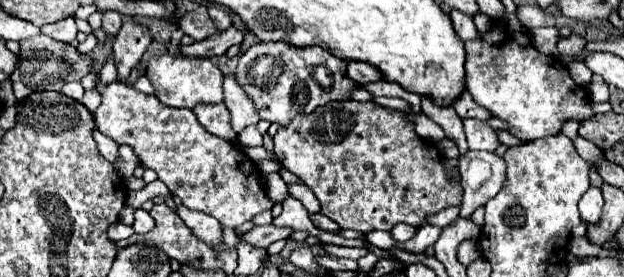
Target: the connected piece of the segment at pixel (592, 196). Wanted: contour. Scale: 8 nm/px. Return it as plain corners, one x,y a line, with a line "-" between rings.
589,187
589,191
579,201
579,213
581,219
587,223
599,223
601,221
601,207
603,207
603,195
601,189

